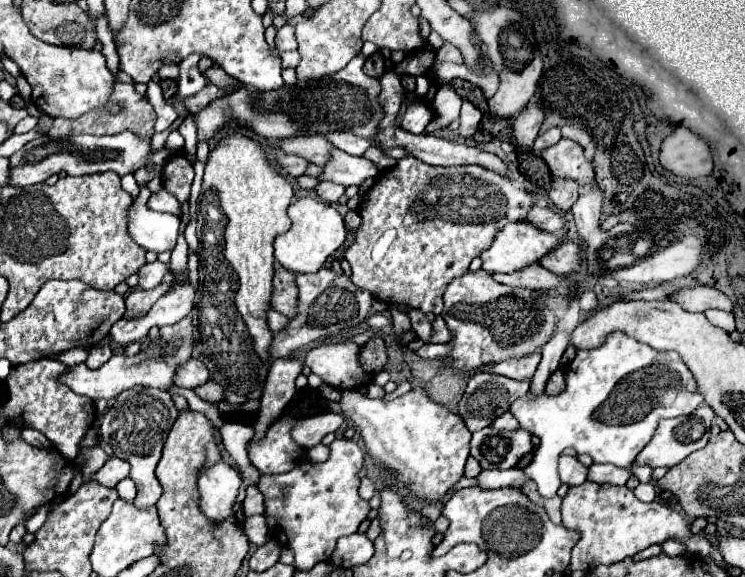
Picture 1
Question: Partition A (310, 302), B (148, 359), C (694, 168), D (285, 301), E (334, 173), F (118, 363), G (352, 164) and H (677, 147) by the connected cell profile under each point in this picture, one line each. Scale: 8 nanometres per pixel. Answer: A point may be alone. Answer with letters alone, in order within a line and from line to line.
A
B F
C H
D
E G

